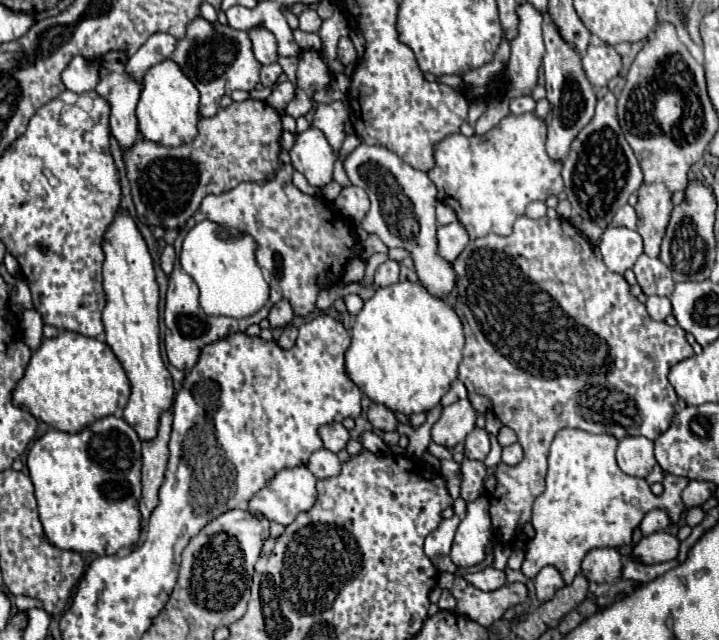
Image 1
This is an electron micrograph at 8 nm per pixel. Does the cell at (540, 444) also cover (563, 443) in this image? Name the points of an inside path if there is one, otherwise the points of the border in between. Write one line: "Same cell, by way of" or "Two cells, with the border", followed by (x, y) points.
Two cells, with the border (536, 499), (540, 494), (544, 493), (550, 446), (560, 430), (573, 428), (587, 430), (592, 434), (608, 433), (613, 434), (618, 440)

